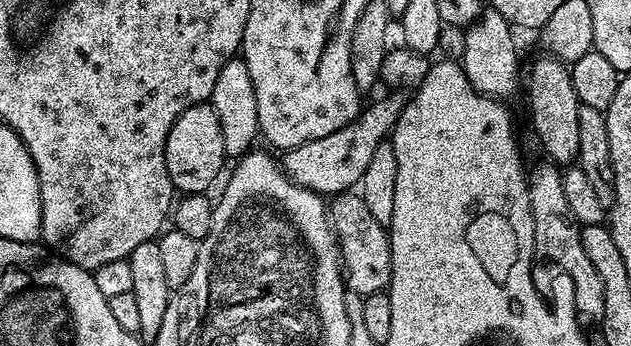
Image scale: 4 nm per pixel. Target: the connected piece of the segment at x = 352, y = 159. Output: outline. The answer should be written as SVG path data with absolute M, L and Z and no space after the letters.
M405 90L389 91L387 95L387 98L376 99L371 106L369 103L352 121L344 124L344 128L336 128L336 132L328 132L328 136L320 136L320 140L308 140L308 144L285 151L280 165L290 175L290 181L323 196L353 191L361 183L376 148L391 137L410 99Z

